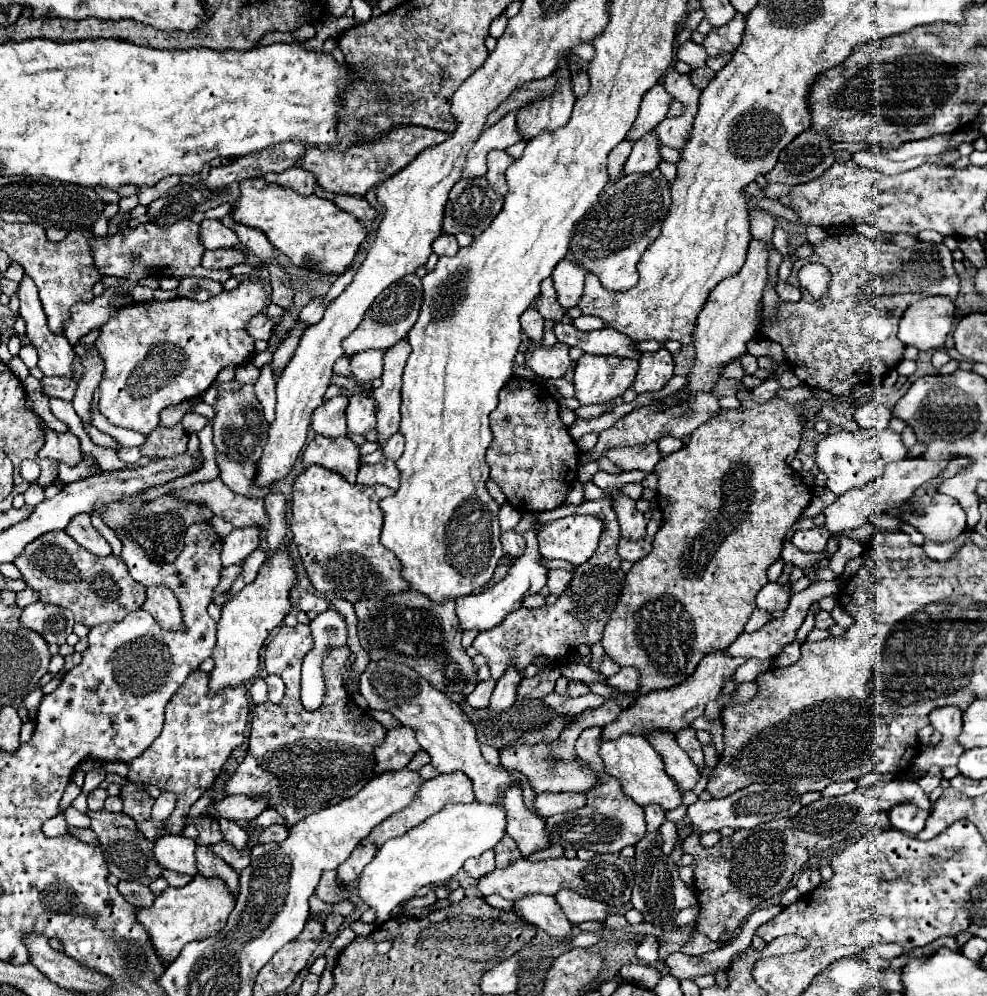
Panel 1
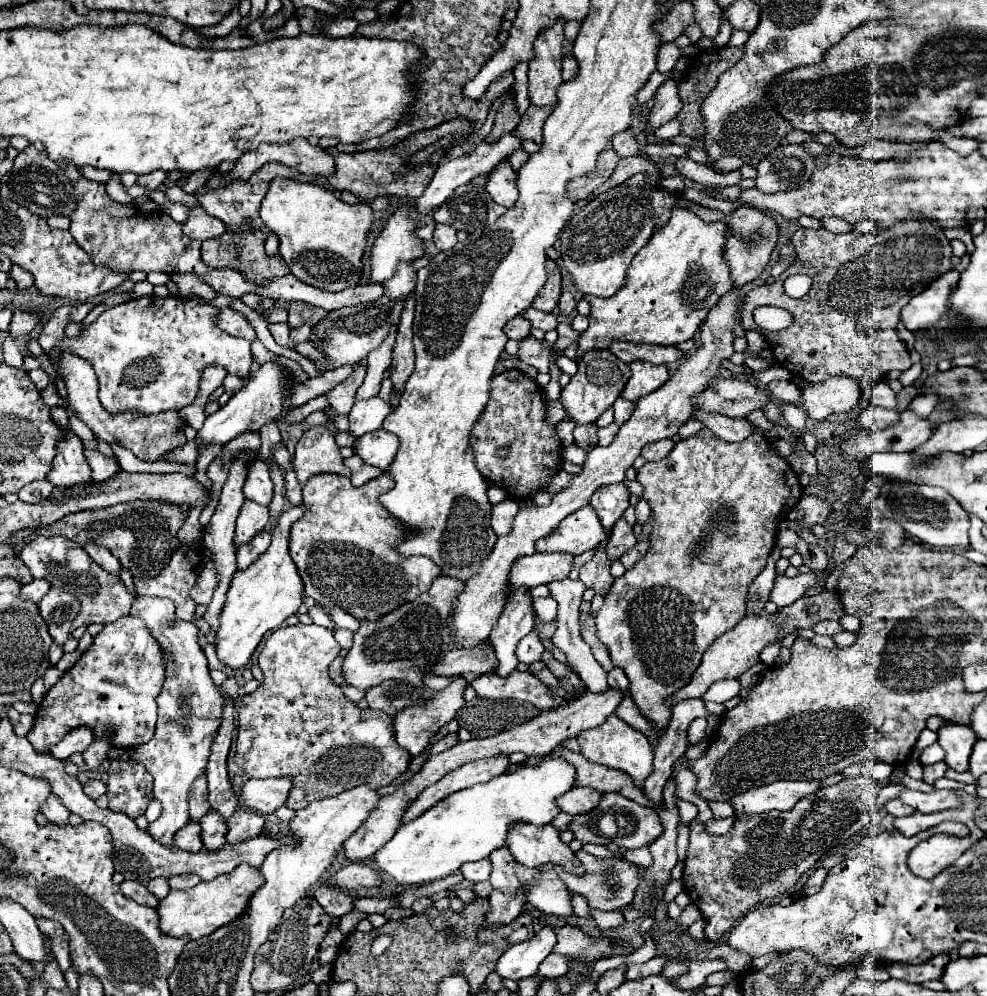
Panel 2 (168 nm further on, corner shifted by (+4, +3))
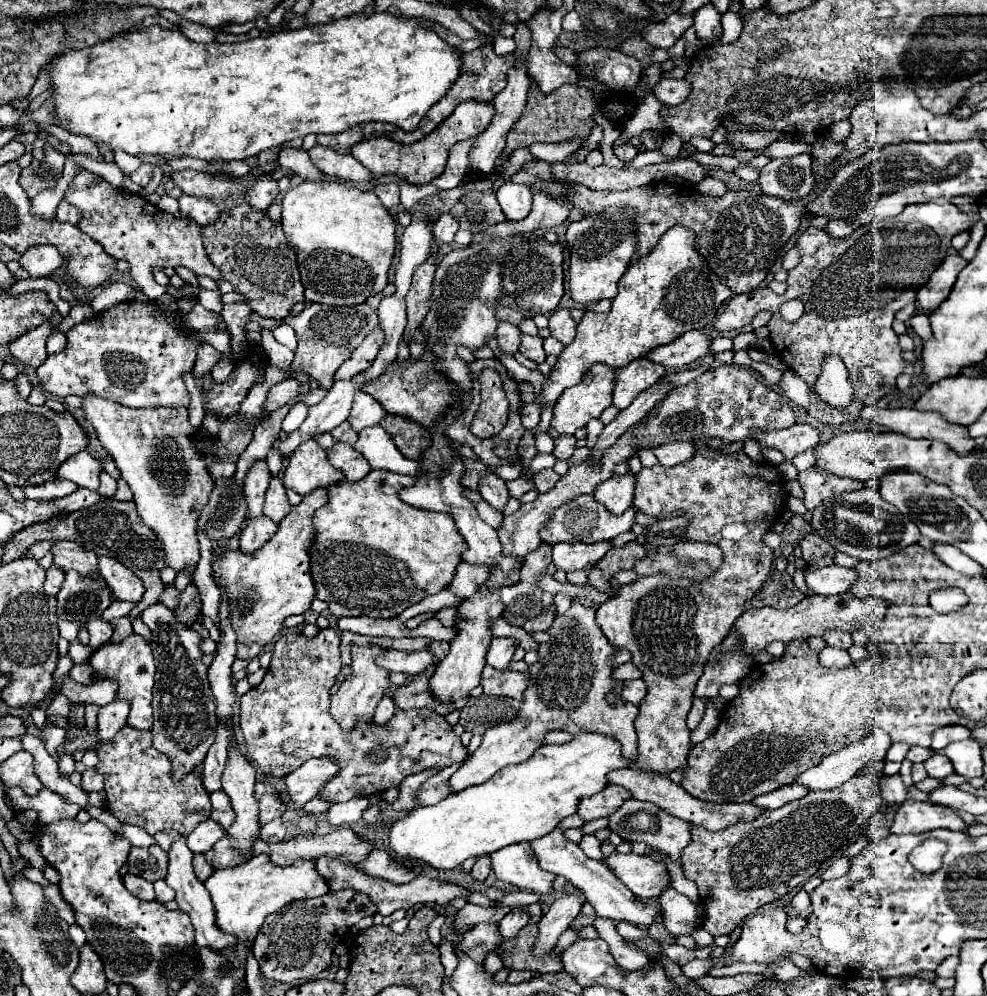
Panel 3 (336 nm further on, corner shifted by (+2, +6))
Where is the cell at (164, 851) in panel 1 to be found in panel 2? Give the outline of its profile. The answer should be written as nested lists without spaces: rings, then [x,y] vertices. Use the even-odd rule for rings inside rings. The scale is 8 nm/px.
[[[189,822],[185,828],[177,830],[175,836],[173,836],[173,844],[175,844],[177,848],[181,848],[181,850],[187,850],[187,852],[199,852],[199,850],[203,848],[199,824]]]

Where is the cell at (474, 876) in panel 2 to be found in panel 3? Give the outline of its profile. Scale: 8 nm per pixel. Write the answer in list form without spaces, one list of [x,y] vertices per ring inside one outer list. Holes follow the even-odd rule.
[[[483,855],[483,857],[479,857],[479,861],[475,863],[471,875],[473,875],[477,881],[485,881],[487,875],[489,875],[489,871],[491,871],[491,861],[489,861],[487,855]]]

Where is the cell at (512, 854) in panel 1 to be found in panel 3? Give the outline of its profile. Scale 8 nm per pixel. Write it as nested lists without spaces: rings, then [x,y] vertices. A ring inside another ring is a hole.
[[[515,907],[513,913],[509,913],[507,917],[503,917],[499,921],[499,931],[503,935],[503,939],[515,939],[517,933],[529,923],[529,915],[523,911],[523,907]]]

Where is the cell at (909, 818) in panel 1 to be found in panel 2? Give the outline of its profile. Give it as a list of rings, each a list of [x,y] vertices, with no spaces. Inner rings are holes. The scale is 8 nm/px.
[[[895,798],[895,800],[889,800],[887,804],[885,804],[885,810],[891,814],[891,816],[895,816],[895,818],[903,818],[903,816],[911,816],[915,810],[911,808],[911,806],[905,806],[899,798]]]

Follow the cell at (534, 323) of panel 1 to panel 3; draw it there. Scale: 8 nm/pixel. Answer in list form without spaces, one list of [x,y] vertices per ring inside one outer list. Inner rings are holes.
[[[499,323],[497,325],[497,343],[499,343],[499,349],[507,355],[515,355],[519,345],[521,345],[521,331],[517,325],[511,325],[511,323]]]

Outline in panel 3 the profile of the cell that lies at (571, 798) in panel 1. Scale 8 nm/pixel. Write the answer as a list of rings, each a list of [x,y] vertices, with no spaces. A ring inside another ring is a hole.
[[[607,785],[603,791],[595,793],[593,797],[581,799],[577,813],[579,813],[585,821],[599,819],[599,817],[609,817],[609,815],[613,815],[627,799],[633,799],[631,791],[627,791],[625,787],[619,787],[619,785]]]

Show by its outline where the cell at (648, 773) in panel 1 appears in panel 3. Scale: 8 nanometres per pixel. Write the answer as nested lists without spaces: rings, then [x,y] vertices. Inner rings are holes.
[[[573,601],[569,611],[555,617],[547,633],[551,641],[539,643],[539,661],[529,667],[531,681],[523,693],[523,703],[517,717],[513,721],[493,725],[485,731],[481,747],[453,773],[453,791],[479,785],[507,765],[523,763],[535,753],[535,749],[543,745],[545,733],[557,729],[571,735],[579,735],[579,731],[609,735],[623,745],[623,757],[631,761],[637,759],[637,735],[633,727],[637,707],[625,703],[621,697],[617,703],[607,701],[609,693],[621,693],[623,681],[613,679],[611,657],[617,649],[607,641],[601,627],[597,625],[595,609]]]

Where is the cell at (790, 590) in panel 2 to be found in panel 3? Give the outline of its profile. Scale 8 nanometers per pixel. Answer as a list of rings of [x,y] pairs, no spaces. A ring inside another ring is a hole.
[[[829,565],[819,571],[805,571],[807,587],[819,595],[847,593],[851,585],[857,581],[857,577],[859,577],[857,571],[839,565]]]

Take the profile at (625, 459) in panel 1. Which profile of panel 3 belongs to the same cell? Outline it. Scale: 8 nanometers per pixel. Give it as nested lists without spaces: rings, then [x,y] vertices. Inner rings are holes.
[[[665,443],[663,447],[657,447],[653,453],[663,467],[673,467],[693,457],[695,443]]]

